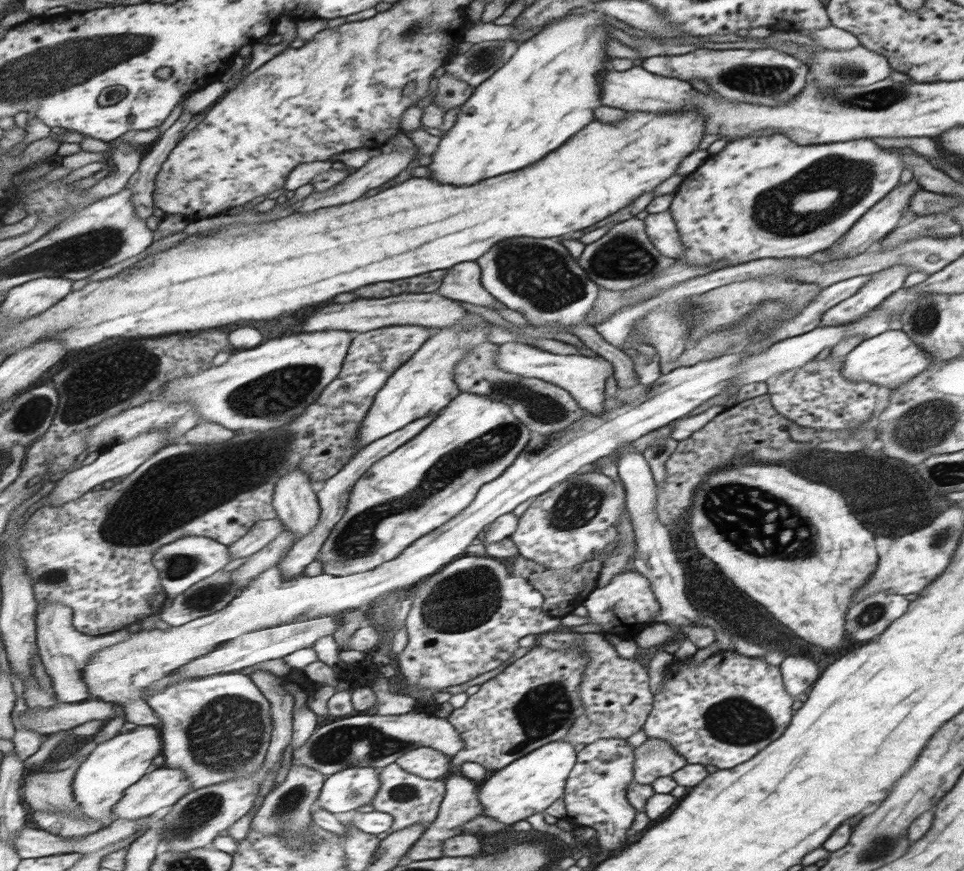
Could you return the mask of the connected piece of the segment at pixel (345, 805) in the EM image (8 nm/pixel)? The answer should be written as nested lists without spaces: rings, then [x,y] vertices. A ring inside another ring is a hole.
[[[351,766],[331,775],[322,788],[318,806],[339,814],[372,804],[382,790],[382,778],[377,768]]]

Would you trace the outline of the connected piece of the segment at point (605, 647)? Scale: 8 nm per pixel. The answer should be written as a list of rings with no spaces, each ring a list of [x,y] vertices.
[[[553,630],[537,634],[535,639],[535,646],[551,650],[564,649],[575,643],[581,645],[581,651],[588,658],[579,684],[579,699],[584,706],[584,714],[577,718],[561,740],[586,745],[599,739],[629,738],[641,728],[641,724],[645,724],[652,707],[649,678],[645,670],[633,657],[619,657],[601,633],[557,633]]]

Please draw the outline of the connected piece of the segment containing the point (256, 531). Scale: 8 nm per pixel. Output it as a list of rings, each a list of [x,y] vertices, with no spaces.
[[[280,519],[259,521],[239,542],[229,546],[232,559],[247,558],[263,550],[282,533],[282,529],[283,522]]]

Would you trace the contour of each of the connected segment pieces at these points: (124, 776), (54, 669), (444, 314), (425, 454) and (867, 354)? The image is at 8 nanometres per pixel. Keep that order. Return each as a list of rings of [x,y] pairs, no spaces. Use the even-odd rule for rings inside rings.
[[[137,725],[134,729],[118,733],[112,739],[99,743],[79,767],[74,778],[74,795],[81,811],[89,818],[101,822],[101,830],[111,826],[113,808],[127,789],[138,784],[153,769],[153,760],[163,754],[162,732],[158,726]]]
[[[47,601],[38,606],[37,633],[39,656],[53,682],[61,703],[80,703],[91,698],[90,690],[84,681],[84,668],[94,654],[108,646],[115,646],[132,637],[133,632],[119,630],[104,634],[102,638],[79,632],[73,626],[74,610],[57,601]]]
[[[438,291],[425,294],[401,294],[391,296],[383,300],[355,300],[347,304],[327,304],[317,310],[317,314],[309,314],[301,322],[301,332],[323,332],[325,330],[357,330],[367,332],[373,328],[393,326],[393,324],[419,325],[427,328],[442,328],[451,326],[453,323],[466,317],[467,312],[457,301],[449,300]]]
[[[468,392],[457,394],[443,408],[443,422],[439,422],[439,426],[429,425],[423,428],[421,434],[376,462],[361,477],[353,487],[346,513],[317,558],[323,564],[323,572],[336,577],[359,574],[375,570],[383,562],[396,559],[422,536],[443,526],[450,518],[462,512],[484,485],[500,477],[514,462],[514,458],[526,448],[531,431],[521,421],[514,419],[507,404],[477,395]],[[407,482],[423,482],[423,486],[415,486],[415,490],[407,492]]]
[[[889,329],[878,336],[863,340],[844,356],[842,374],[853,382],[870,382],[888,389],[898,388],[900,384],[919,375],[931,363],[931,355],[927,355],[923,347],[910,340],[905,331]]]

